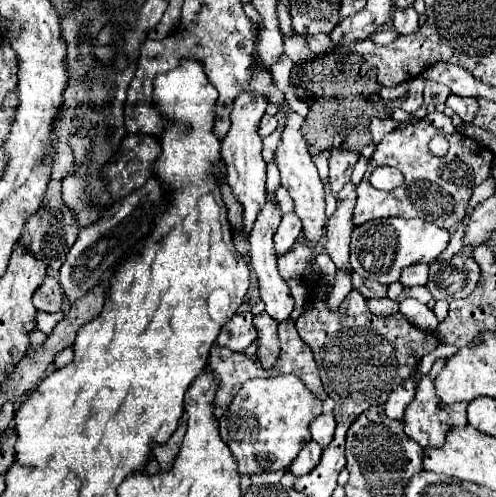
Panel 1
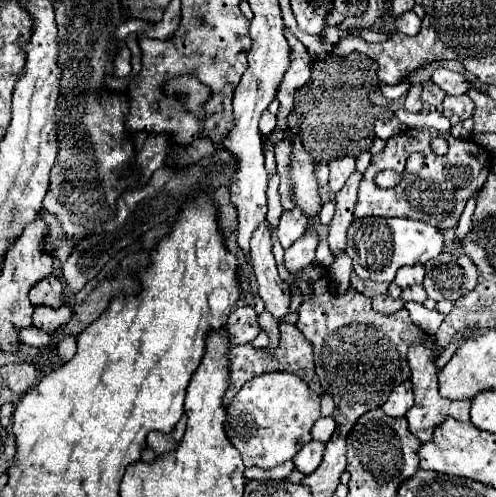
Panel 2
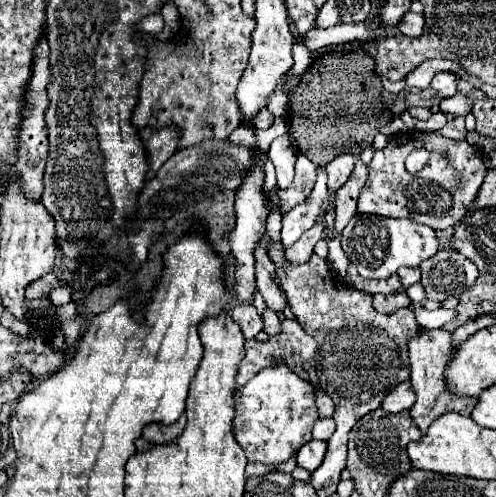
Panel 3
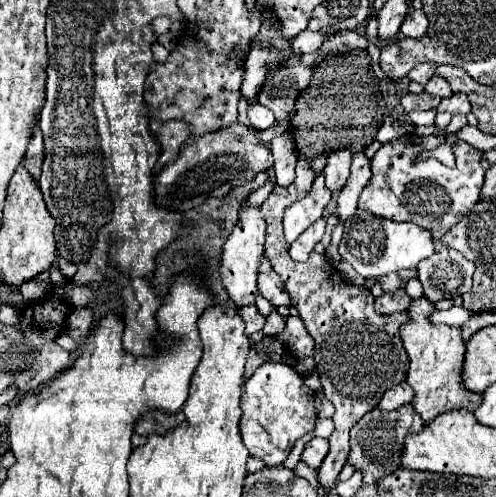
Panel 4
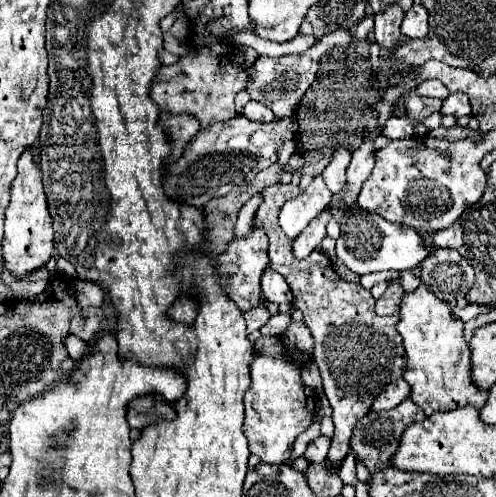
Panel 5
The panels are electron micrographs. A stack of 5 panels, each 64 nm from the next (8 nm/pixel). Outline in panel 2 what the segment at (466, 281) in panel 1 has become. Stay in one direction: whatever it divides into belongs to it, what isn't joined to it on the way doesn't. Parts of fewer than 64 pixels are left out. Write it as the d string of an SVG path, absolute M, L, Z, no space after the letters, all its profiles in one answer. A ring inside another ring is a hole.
M442 252L426 264L424 290L432 300L458 300L476 286L478 270L474 262L460 252Z

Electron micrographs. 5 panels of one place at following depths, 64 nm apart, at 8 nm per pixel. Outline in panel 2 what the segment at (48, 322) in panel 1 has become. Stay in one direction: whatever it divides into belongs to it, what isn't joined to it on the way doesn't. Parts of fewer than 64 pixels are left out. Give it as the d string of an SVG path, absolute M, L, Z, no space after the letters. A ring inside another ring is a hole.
M36 306L34 310L34 326L54 332L62 324L66 324L72 318L72 308L70 306L60 306L60 308L50 308L50 306Z

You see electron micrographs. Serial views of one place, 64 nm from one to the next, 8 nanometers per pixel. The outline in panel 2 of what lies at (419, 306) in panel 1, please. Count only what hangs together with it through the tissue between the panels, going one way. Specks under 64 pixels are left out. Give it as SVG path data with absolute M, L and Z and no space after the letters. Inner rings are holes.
M406 302L406 310L412 316L412 322L416 322L418 328L422 328L428 334L436 334L436 330L440 328L444 314L438 310L426 310L422 304L418 302Z

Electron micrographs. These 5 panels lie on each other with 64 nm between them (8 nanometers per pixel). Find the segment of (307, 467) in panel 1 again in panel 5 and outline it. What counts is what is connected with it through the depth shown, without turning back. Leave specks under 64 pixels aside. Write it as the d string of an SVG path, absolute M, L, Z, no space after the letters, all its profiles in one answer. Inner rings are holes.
M318 436L316 440L312 440L304 452L306 460L310 462L324 462L326 456L328 456L328 450L330 450L330 438L328 436Z

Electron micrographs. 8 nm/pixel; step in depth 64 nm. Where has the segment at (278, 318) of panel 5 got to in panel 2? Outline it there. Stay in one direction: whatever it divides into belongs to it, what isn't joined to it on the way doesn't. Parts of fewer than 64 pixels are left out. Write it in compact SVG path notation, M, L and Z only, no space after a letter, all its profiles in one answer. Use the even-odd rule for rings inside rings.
M262 312L260 316L258 316L258 324L262 326L262 330L270 336L270 344L268 344L268 348L276 348L276 342L278 342L278 338L280 338L280 332L278 332L278 320L270 314L270 312Z

